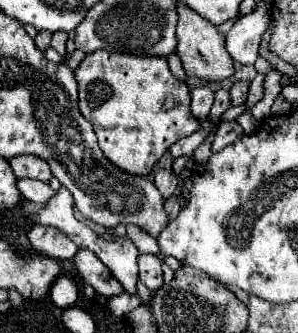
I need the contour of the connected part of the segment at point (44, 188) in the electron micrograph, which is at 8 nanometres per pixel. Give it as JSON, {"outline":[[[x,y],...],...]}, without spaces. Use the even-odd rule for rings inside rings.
{"outline":[[[16,179],[16,187],[18,187],[22,199],[32,201],[32,203],[40,203],[40,205],[44,205],[54,195],[50,185],[40,183],[36,179]]]}

